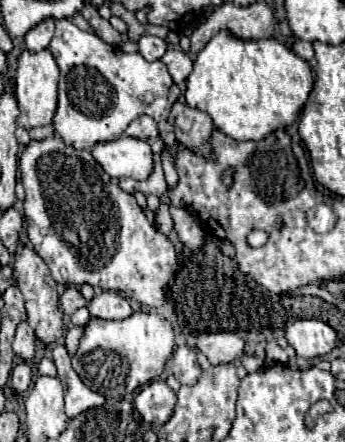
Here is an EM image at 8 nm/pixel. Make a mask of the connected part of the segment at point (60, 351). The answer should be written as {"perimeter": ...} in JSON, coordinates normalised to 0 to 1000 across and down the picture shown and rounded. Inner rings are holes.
{"perimeter":[[[159,781],[151,808],[168,855],[186,871],[186,925],[200,943],[223,943],[229,934],[304,912],[299,894],[281,894],[275,885],[246,876],[246,867],[235,867],[229,848],[206,830],[206,808],[186,781]]]}

